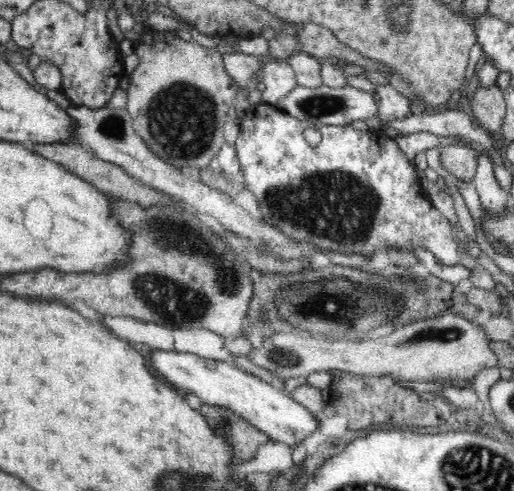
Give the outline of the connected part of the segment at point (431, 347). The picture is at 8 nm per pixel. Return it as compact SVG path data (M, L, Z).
M445 313L443 316L423 319L423 321L416 320L415 323L397 326L392 329L389 335L383 335L375 340L360 340L358 342L346 339L327 339L295 330L276 332L267 339L261 340L260 345L257 345L257 348L252 348L247 357L249 361L253 362L253 365L267 369L269 373L281 379L304 378L306 374L317 373L317 371L339 370L355 375L391 376L396 380L429 381L448 378L468 380L481 369L496 366L496 355L490 348L490 341L491 339L484 335L482 326L476 322Z

